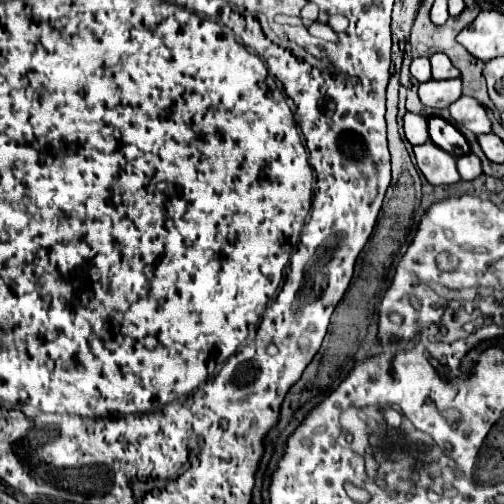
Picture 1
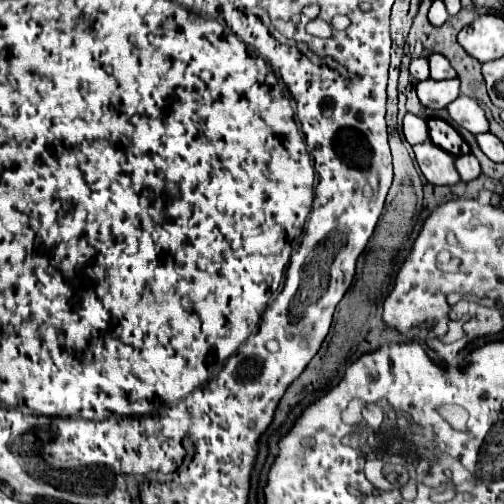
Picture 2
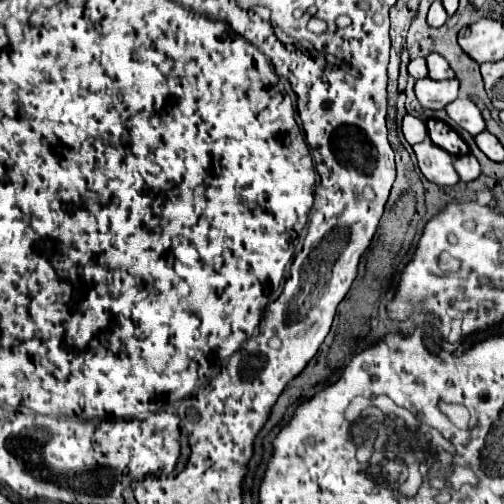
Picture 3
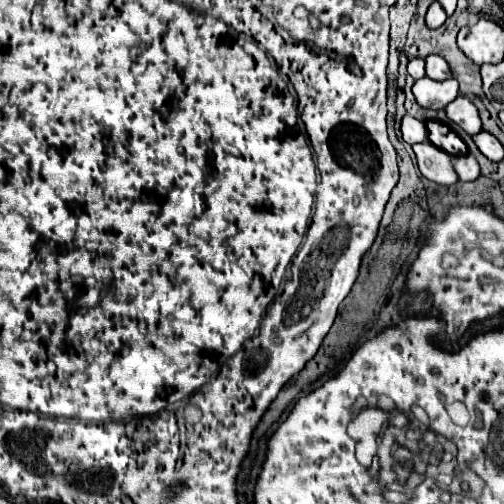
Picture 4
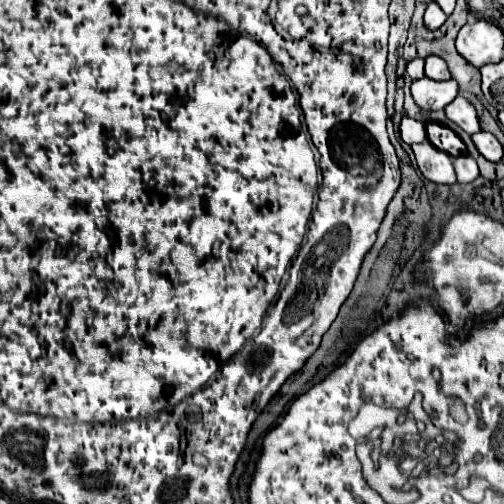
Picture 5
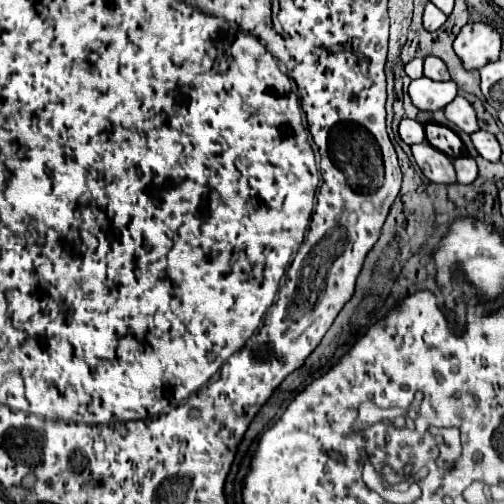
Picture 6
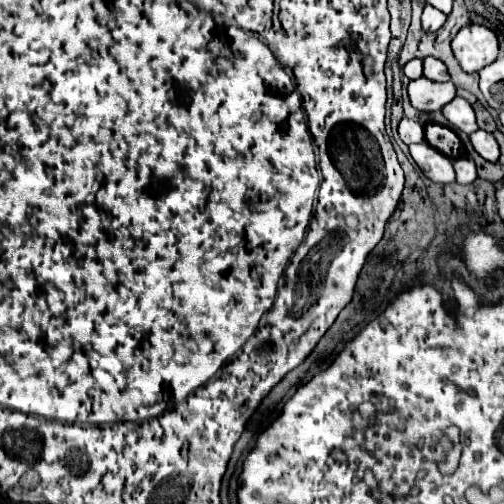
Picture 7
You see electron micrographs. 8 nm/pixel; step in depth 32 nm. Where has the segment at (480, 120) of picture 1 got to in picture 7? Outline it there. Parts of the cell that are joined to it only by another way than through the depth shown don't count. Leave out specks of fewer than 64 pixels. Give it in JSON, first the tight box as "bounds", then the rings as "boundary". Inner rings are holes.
{"bounds":[442,96,478,134],"boundary":[[[456,96],[452,102],[448,102],[442,108],[442,114],[454,128],[458,128],[458,130],[462,130],[466,134],[472,134],[474,130],[478,130],[472,106],[464,98],[460,98],[460,96]]]}

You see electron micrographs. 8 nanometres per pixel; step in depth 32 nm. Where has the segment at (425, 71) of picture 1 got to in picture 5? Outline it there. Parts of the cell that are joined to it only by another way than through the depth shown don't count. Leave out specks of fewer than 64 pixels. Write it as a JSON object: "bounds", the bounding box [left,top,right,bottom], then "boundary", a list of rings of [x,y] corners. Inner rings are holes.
{"bounds":[406,58,424,78],"boundary":[[[414,58],[406,64],[406,72],[410,78],[422,78],[424,76],[424,60],[422,58]]]}

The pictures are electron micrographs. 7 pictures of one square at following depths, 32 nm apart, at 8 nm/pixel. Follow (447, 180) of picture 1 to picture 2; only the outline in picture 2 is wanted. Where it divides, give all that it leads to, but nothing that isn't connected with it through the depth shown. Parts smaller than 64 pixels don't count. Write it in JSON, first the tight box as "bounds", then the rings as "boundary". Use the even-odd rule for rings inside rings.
{"bounds":[414,140,460,186],"boundary":[[[432,140],[416,144],[414,154],[416,154],[422,174],[426,176],[426,180],[430,184],[452,186],[460,180],[460,176],[454,168],[454,156],[442,148],[438,148],[436,144],[432,144]]]}

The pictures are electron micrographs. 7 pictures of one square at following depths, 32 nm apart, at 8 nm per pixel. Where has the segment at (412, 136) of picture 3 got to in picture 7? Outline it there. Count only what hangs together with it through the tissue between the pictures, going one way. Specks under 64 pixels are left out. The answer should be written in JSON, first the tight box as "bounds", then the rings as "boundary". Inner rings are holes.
{"bounds":[398,118,424,144],"boundary":[[[402,118],[398,124],[398,134],[402,138],[404,144],[416,144],[416,142],[424,142],[424,126],[410,120],[410,118]]]}

